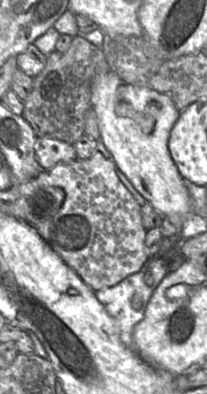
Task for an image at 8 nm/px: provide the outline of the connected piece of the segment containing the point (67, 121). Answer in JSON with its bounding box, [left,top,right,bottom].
[23,35,110,145]

